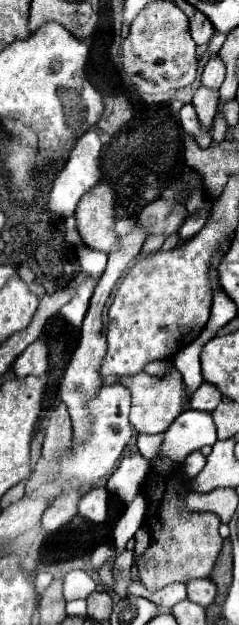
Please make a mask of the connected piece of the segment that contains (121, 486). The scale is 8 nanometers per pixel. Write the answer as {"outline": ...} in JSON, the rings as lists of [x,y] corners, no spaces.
{"outline":[[[142,455],[124,457],[118,469],[110,475],[106,489],[118,495],[124,503],[132,503],[134,495],[140,491],[146,475],[150,473],[150,463]]]}

